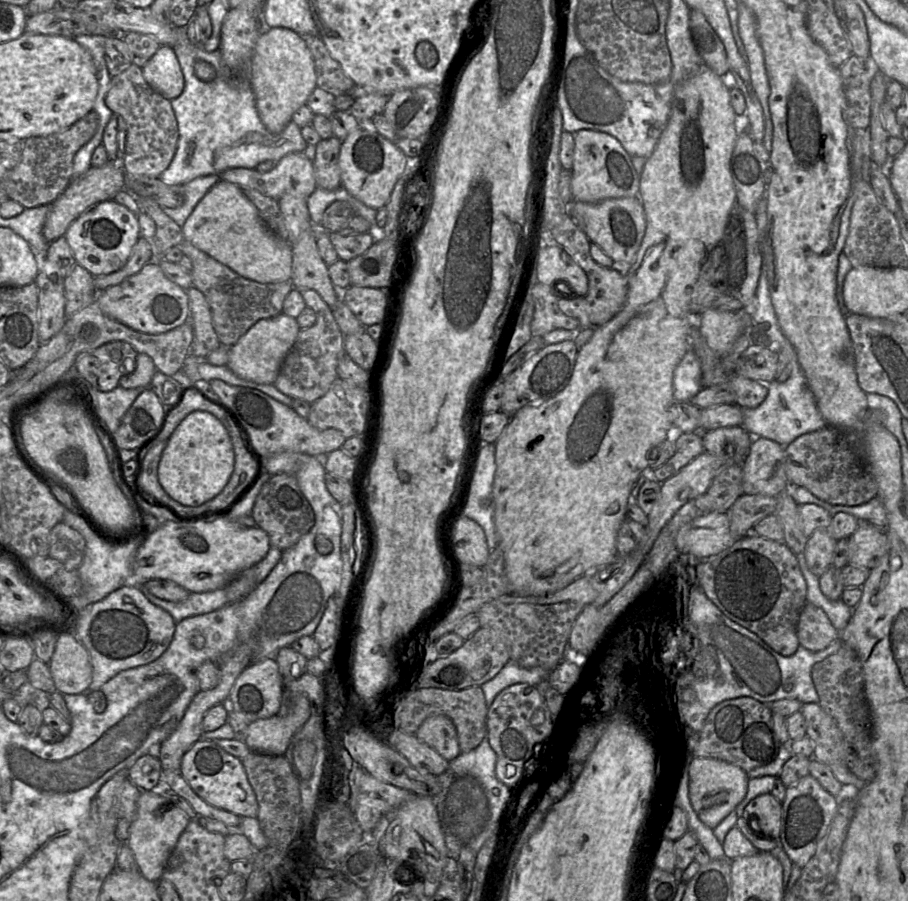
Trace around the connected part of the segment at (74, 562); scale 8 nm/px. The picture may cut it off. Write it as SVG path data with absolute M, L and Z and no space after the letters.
M63 522L55 525L50 532L48 556L61 562L68 570L78 570L84 559L85 548L83 536Z

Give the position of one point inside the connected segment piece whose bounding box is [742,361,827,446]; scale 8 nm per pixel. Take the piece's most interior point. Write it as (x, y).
(789, 410)

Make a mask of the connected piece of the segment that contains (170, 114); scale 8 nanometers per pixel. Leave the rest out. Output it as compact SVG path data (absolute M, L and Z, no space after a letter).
M133 63L110 80L107 107L123 117L126 145L122 167L127 174L159 177L170 165L177 148L178 125L171 101L153 90L145 81L142 69Z

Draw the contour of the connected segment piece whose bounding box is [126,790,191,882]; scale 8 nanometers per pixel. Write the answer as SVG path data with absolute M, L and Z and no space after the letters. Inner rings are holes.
M142 790L138 799L135 818L130 826L127 845L132 850L140 873L149 881L158 882L162 878L167 860L174 849L178 838L190 822L190 818L182 812L170 799L170 794L161 795L152 791ZM167 806L166 812L159 812L159 808Z

